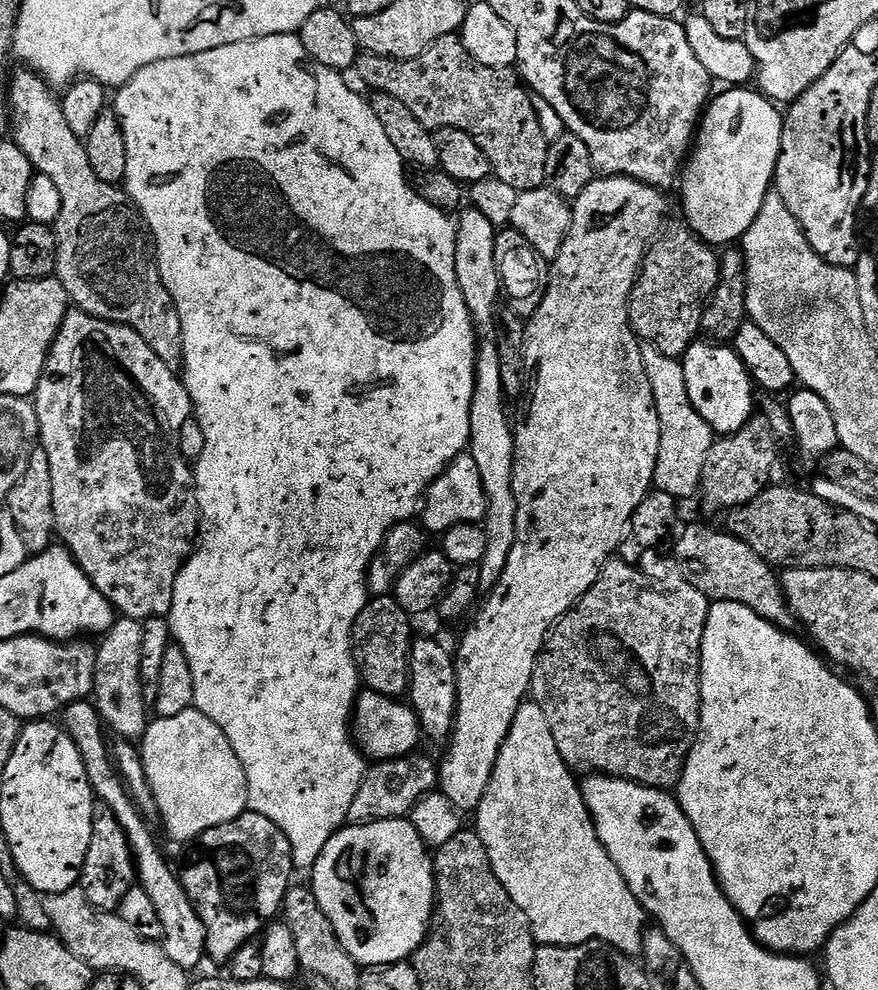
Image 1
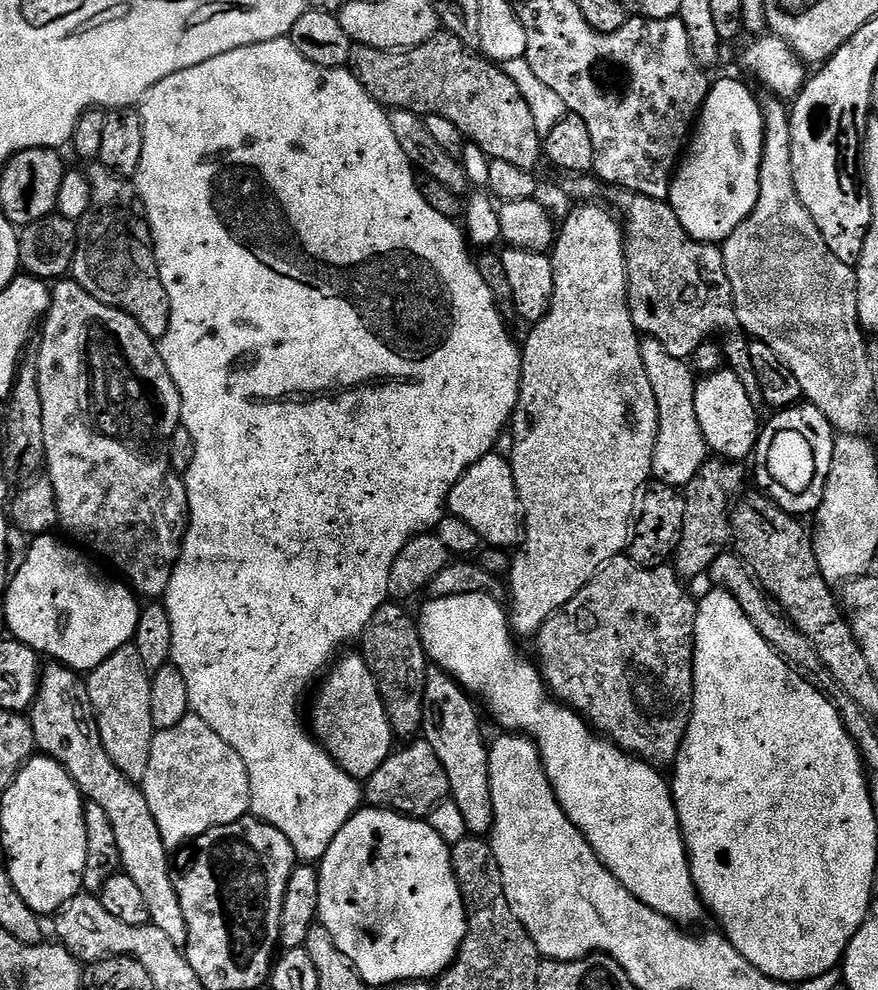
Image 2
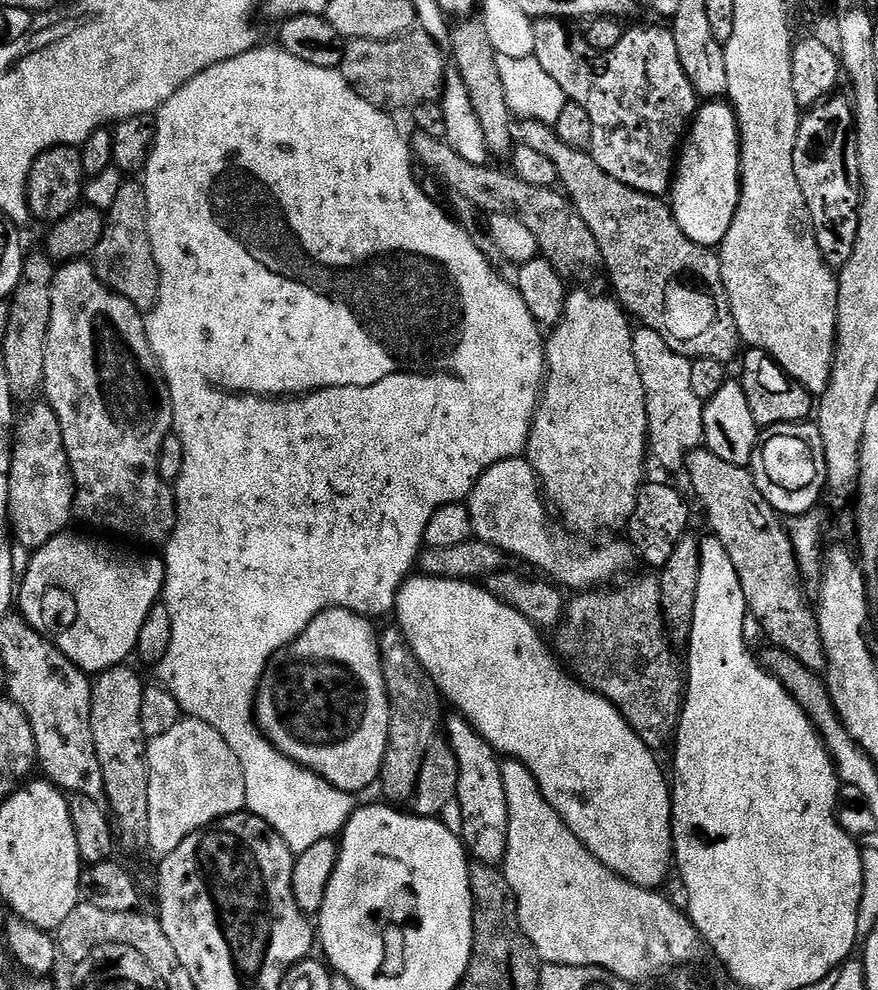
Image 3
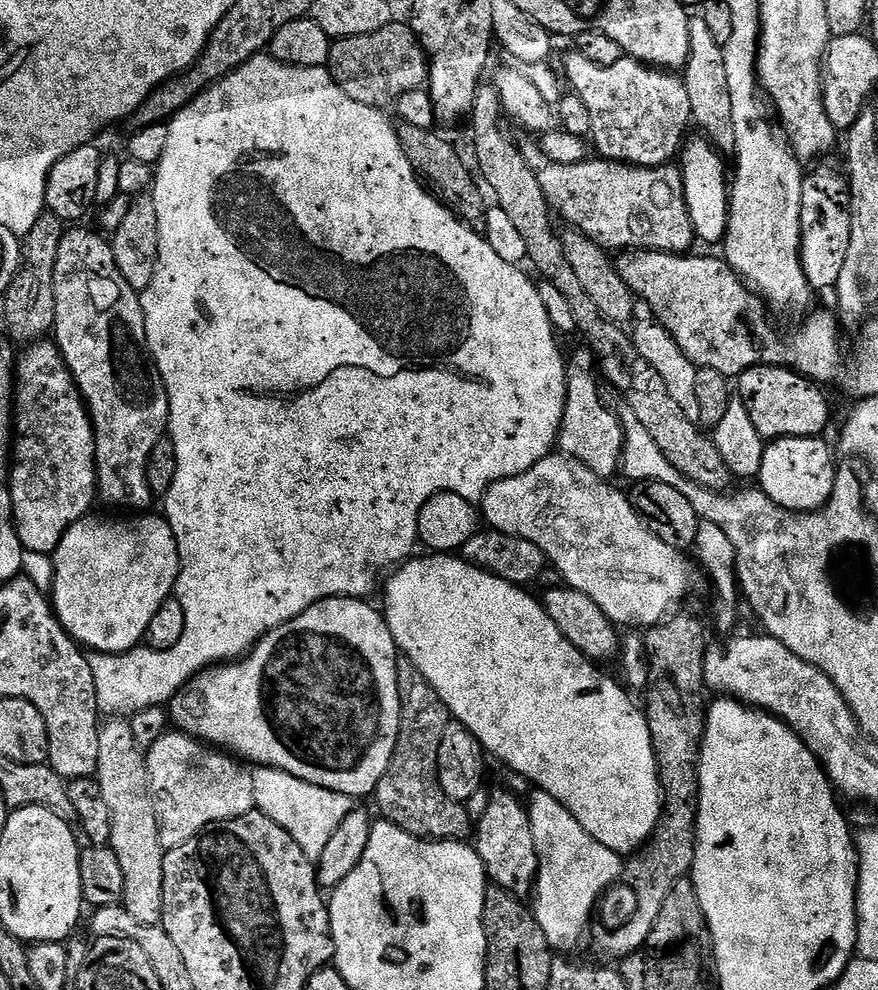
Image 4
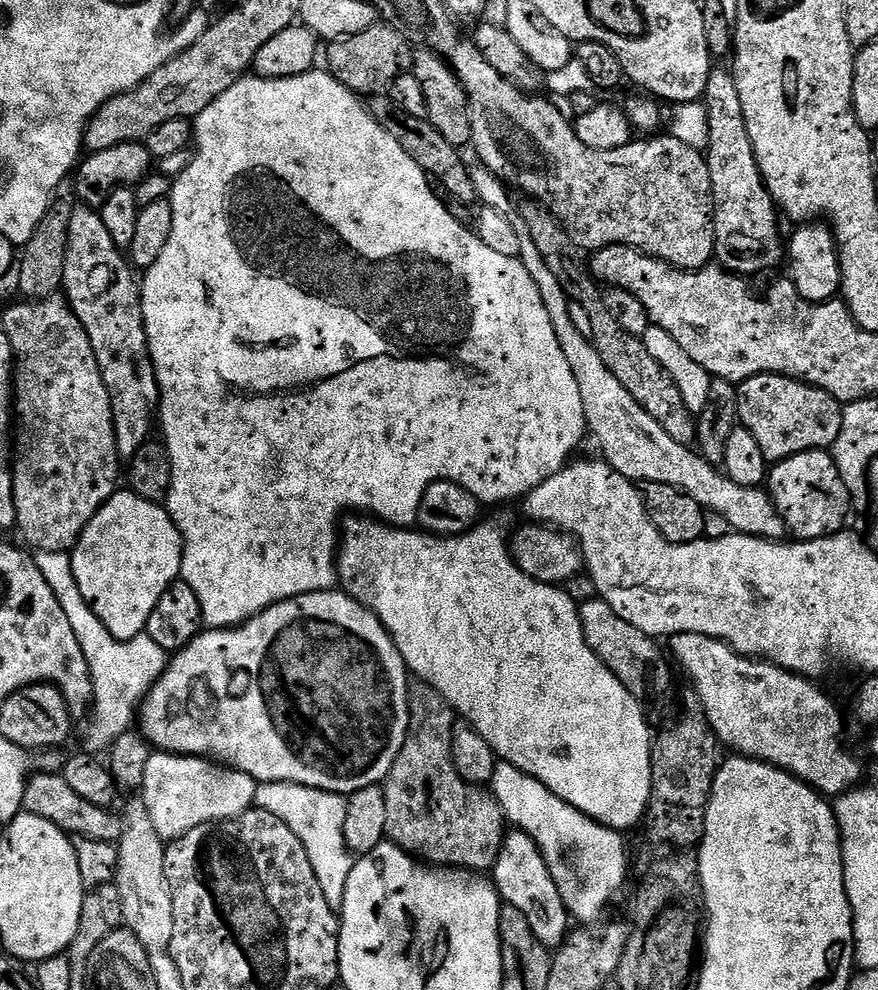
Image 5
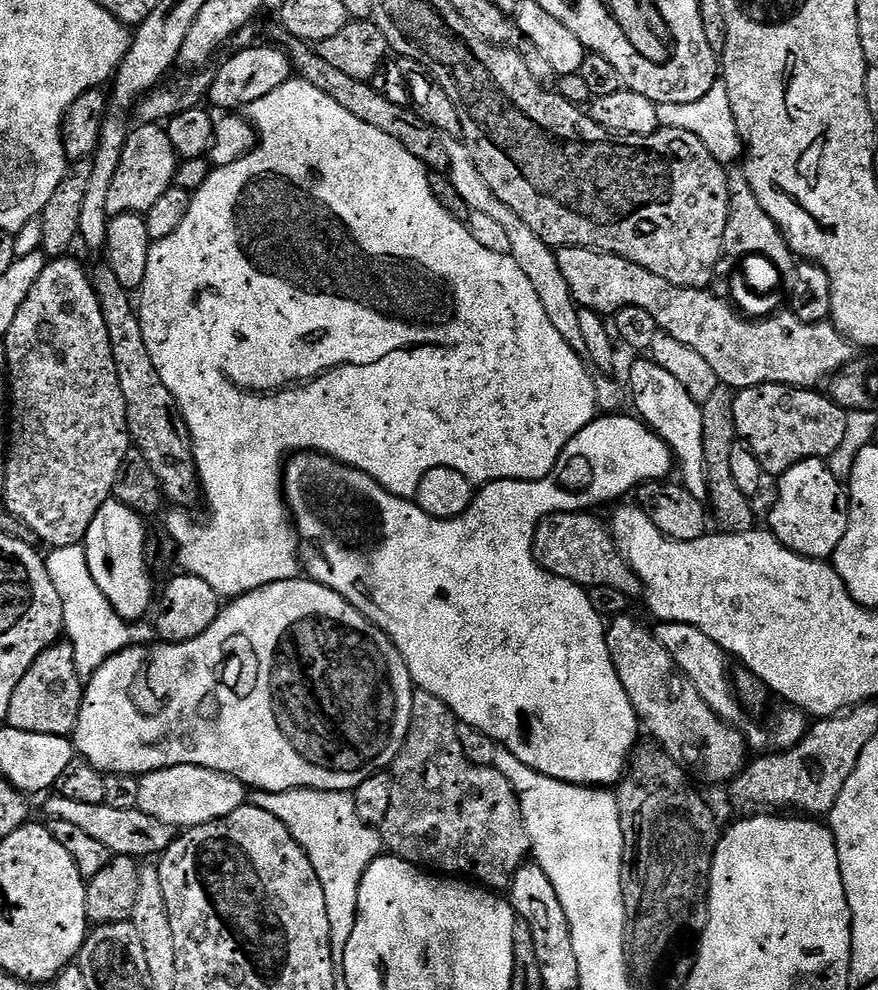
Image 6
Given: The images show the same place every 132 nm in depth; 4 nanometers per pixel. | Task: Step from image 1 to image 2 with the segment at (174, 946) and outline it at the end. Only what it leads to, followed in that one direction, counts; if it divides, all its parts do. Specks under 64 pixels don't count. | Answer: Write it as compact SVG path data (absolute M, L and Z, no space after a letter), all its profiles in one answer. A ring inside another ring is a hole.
M59 662L45 663L40 673L36 701L30 709L30 719L37 749L61 764L85 801L102 806L102 811L110 817L118 841L120 867L139 887L146 901L150 923L164 931L170 942L187 945L186 918L174 890L170 849L162 842L162 834L158 834L158 822L154 822L154 814L150 814L150 802L146 802L143 787L128 780L126 774L110 762L110 754L106 754L106 746L102 746L102 738L98 734L98 722L87 683Z

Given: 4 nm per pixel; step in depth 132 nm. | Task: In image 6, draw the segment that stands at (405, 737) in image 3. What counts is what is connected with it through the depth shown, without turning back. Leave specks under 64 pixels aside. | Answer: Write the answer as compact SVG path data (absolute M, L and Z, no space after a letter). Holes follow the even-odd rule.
M413 691L410 730L390 769L393 794L378 831L383 847L391 855L415 864L417 868L448 878L467 878L488 890L508 890L512 887L514 874L526 863L532 851L519 798L512 784L496 768L474 766L474 762L462 754L462 742L455 740L450 731L457 723L454 713L438 698L428 692Z

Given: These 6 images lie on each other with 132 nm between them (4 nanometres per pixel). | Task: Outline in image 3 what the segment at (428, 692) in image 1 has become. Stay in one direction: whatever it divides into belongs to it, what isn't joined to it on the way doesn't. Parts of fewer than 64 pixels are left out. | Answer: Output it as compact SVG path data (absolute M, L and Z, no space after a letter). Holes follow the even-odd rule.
M452 714L452 717L447 717L446 728L448 724L448 733L446 739L448 745L452 748L454 758L458 758L458 790L456 791L456 801L458 806L462 806L462 839L464 847L473 861L482 864L491 864L493 866L503 865L504 855L506 854L506 846L508 845L508 807L506 806L506 789L502 786L502 770L500 769L501 761L498 759L498 753L495 748L490 746L490 742L486 742L486 738L482 738L482 734L478 734L478 730L472 725L465 716L459 714Z

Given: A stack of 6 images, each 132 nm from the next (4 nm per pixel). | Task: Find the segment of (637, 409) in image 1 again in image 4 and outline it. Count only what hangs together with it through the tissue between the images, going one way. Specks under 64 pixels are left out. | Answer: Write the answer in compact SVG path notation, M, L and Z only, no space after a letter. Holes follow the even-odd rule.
M583 351L574 353L567 361L568 397L564 407L564 417L560 423L558 448L563 455L586 465L594 474L602 478L612 478L620 468L620 455L624 449L624 431L620 425L619 415L615 411L611 412L600 397L601 381L594 367L592 352Z

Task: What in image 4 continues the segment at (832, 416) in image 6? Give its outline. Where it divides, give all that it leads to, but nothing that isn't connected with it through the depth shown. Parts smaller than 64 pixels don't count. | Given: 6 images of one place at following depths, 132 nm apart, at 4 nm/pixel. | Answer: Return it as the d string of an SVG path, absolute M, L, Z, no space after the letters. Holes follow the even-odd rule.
M760 364L738 377L738 400L746 406L746 414L754 422L754 430L766 442L782 438L817 438L825 435L832 408L824 397L825 389L807 376L774 364Z

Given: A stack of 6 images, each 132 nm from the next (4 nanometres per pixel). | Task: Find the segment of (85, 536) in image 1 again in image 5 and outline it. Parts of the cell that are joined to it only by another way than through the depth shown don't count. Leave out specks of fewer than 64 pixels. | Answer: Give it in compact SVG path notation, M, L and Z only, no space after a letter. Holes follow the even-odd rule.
M77 206L74 214L70 214L70 234L66 242L66 270L62 295L74 310L78 322L82 322L86 330L86 338L90 338L90 346L94 348L94 354L98 358L98 370L102 370L102 382L106 382L110 390L116 449L124 458L136 456L138 450L149 443L151 436L148 435L152 432L152 424L154 428L154 413L160 402L160 387L150 358L148 335L144 329L140 290L137 273L126 259L125 253L114 242L114 238L110 238L110 230L106 230L99 211L87 206Z

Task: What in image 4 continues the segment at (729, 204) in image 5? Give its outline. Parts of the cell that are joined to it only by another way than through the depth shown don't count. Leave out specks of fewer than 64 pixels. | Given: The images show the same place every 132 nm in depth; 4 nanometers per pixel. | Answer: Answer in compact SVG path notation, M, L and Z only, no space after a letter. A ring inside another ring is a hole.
M698 14L690 19L690 58L687 68L683 69L682 79L686 86L686 94L690 94L690 110L695 127L704 128L700 129L703 135L711 140L721 153L735 153L734 118L724 49L718 42L714 42L706 22Z

